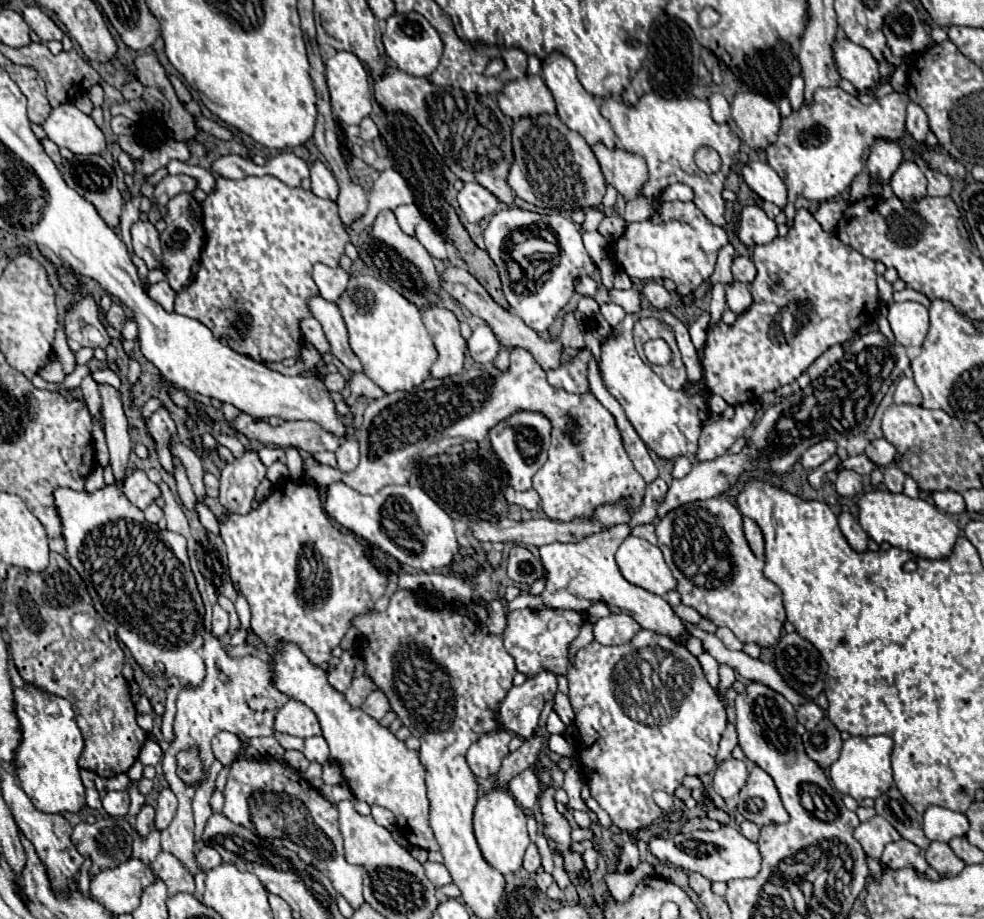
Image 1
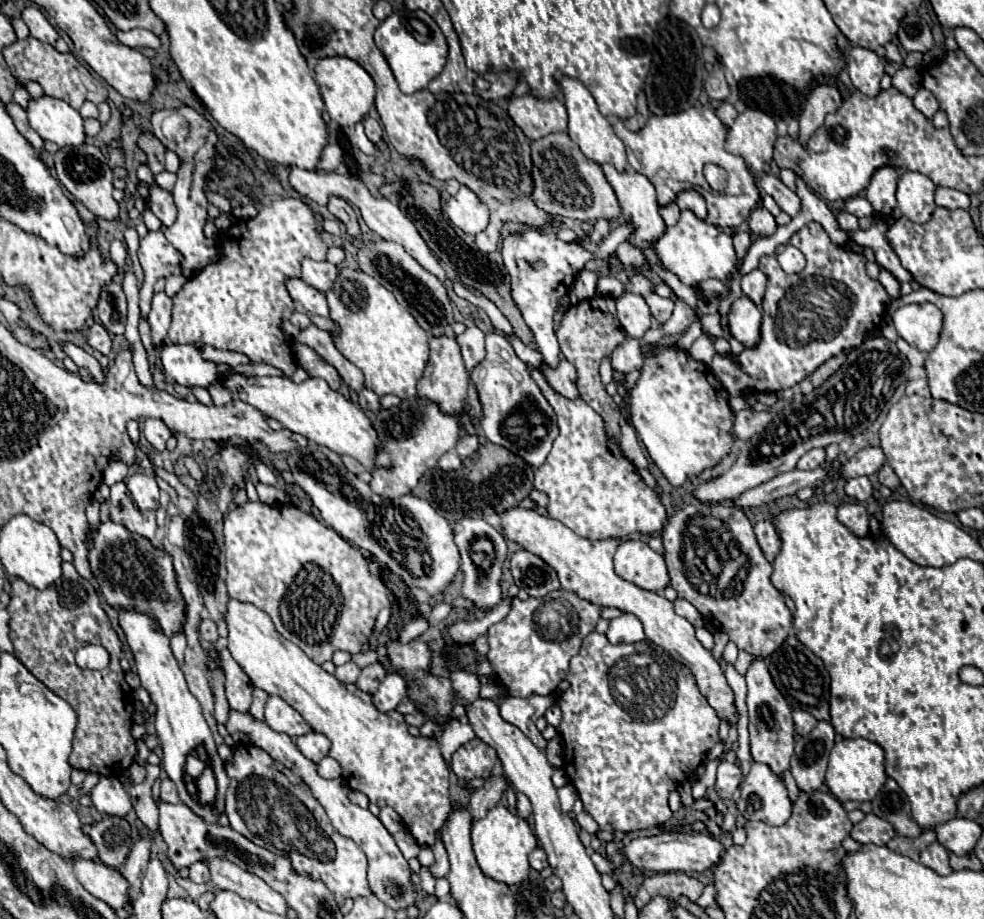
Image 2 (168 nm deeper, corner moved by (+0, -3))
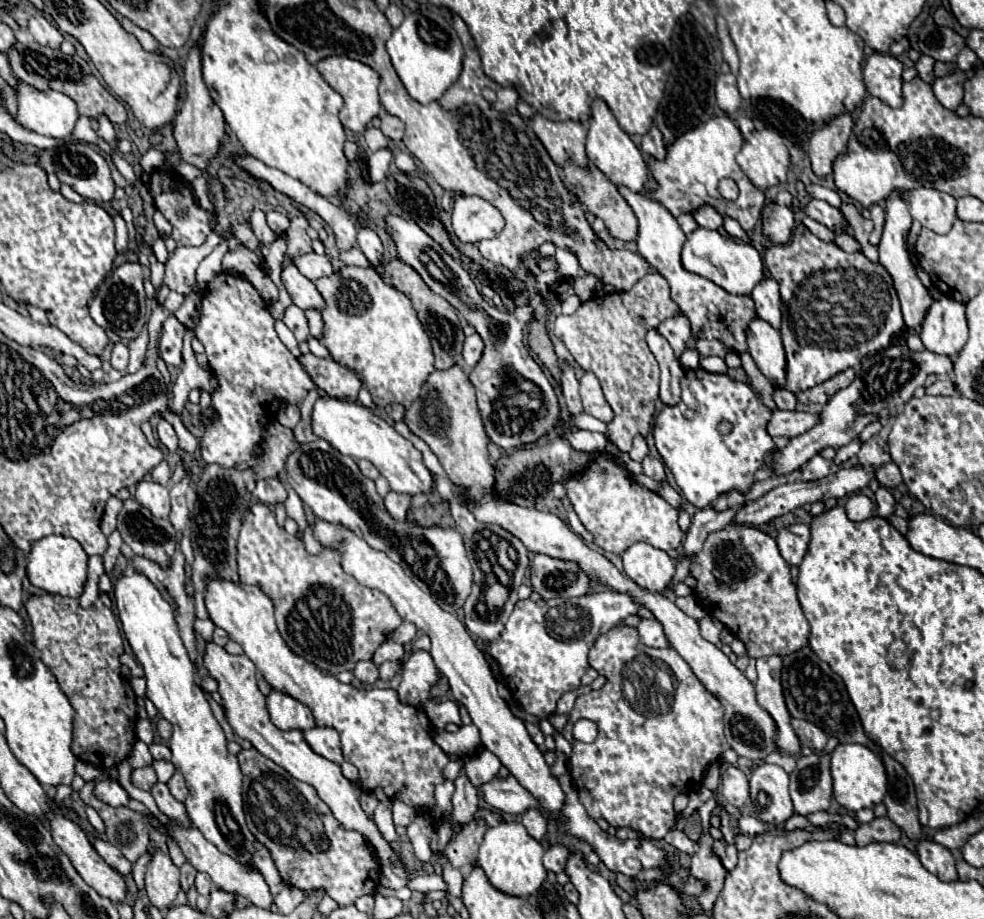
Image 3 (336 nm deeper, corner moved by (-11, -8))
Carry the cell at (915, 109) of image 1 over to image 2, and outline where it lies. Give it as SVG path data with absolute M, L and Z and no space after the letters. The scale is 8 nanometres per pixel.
M918 89L916 97L914 97L914 107L926 117L932 119L934 113L938 111L938 101L932 97L932 93L928 93L926 89Z

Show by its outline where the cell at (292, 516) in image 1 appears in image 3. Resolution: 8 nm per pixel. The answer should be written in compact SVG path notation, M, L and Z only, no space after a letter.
M261 502L249 508L237 548L241 582L259 584L271 598L285 644L333 676L353 670L359 660L371 660L373 652L403 622L383 592L361 586L343 572L337 552L325 548L319 556L307 554L303 542L279 528L273 510Z

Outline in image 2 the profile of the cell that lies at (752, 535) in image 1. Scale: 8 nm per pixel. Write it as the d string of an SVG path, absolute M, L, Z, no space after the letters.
M770 521L754 523L754 533L756 533L758 545L760 545L764 557L772 563L776 553L778 553L778 549L780 549L780 539L778 539L778 533L776 533L774 525Z

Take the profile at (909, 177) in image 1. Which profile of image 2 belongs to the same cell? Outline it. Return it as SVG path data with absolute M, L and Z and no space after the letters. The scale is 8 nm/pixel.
M906 171L898 179L898 209L904 217L912 219L914 223L926 223L934 211L934 189L936 185L920 173Z

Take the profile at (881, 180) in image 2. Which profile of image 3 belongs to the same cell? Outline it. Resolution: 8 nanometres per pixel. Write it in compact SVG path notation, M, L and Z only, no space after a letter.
M891 196L885 202L885 212L887 212L887 222L885 222L881 242L879 242L879 262L887 268L887 272L893 278L893 286L895 286L895 290L899 294L899 300L901 300L901 310L903 310L905 324L911 330L919 332L919 324L923 324L923 316L927 314L927 308L933 304L933 298L931 298L929 290L917 278L915 266L911 264L911 258L909 258L909 246L907 246L907 232L911 228L909 206L907 206L903 196Z

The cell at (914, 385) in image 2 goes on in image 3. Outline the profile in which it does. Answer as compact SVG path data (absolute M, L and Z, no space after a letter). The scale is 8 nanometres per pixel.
M937 380L937 382L935 382L933 386L929 386L925 392L927 392L927 394L941 394L941 396L955 396L955 394L959 394L953 380Z

